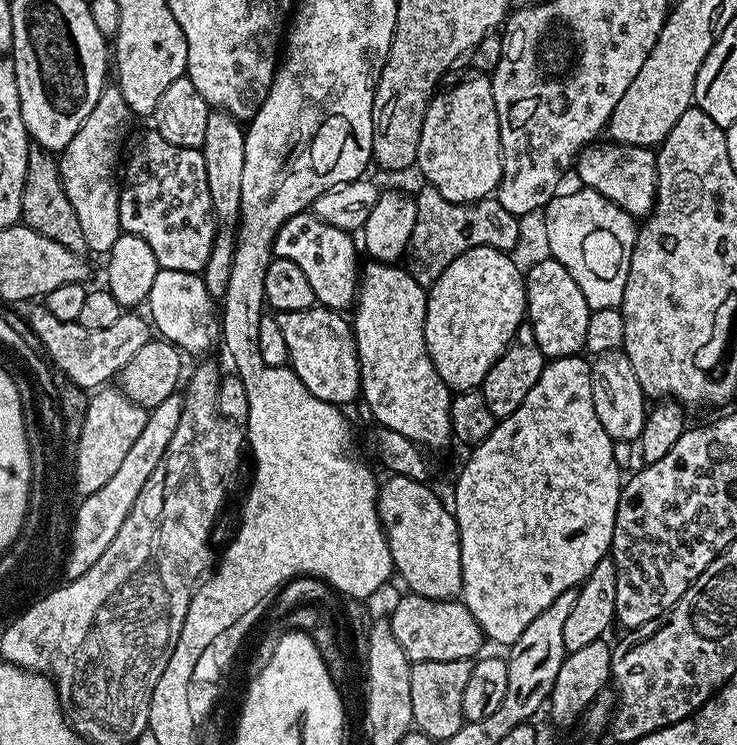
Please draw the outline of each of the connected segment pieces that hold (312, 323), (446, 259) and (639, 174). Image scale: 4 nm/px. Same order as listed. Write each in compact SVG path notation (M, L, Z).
M313 306L297 312L281 312L276 316L278 326L286 338L288 364L298 374L302 386L337 406L348 406L352 399L361 395L360 363L356 349L356 336L352 333L351 323L341 313L330 308Z
M424 186L421 192L415 193L415 197L418 206L418 218L414 218L414 234L410 234L406 253L406 267L409 274L414 278L414 282L421 284L425 290L432 287L432 283L442 274L442 270L446 270L446 266L450 266L450 262L454 262L454 258L466 254L466 250L486 247L511 253L512 247L520 240L521 221L514 214L510 214L510 210L503 208L494 198L475 200L472 204L455 204L442 198L442 194L438 194L438 190L434 190L431 186Z
M604 142L601 148L588 146L574 161L574 172L585 188L592 188L610 202L624 208L634 218L644 218L656 202L656 152L650 148L635 148L629 144Z

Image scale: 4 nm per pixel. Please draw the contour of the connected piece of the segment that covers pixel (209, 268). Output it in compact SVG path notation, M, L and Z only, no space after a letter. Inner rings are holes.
M209 111L206 122L206 142L202 151L206 162L206 186L212 199L212 215L220 225L216 229L214 246L210 250L210 258L206 262L202 275L206 282L206 290L210 290L213 298L223 297L226 286L230 282L230 266L236 249L234 229L240 218L242 166L246 166L244 133L245 129L241 121L234 119L229 112Z

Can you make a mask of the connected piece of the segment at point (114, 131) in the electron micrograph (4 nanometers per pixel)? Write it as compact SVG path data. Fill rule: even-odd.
M106 86L94 110L90 110L90 118L86 118L78 134L70 138L59 157L64 193L66 198L70 198L70 206L74 206L74 214L78 214L82 235L88 243L88 252L92 254L106 254L122 235L118 218L118 165L121 163L120 151L124 148L124 139L128 136L128 127L131 126L132 120L134 121L134 114L130 106L126 106L122 90L118 86Z

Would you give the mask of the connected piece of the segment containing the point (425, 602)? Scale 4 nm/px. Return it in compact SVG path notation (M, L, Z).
M404 594L404 597L392 608L390 615L392 633L398 638L409 661L454 662L455 660L472 660L483 644L486 644L484 631L478 626L474 614L459 599L435 600L425 596Z

